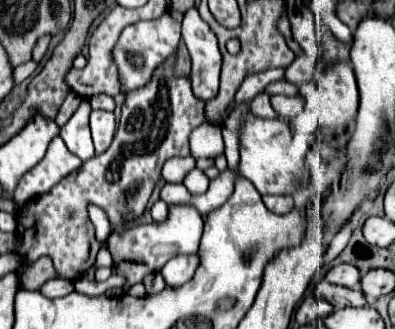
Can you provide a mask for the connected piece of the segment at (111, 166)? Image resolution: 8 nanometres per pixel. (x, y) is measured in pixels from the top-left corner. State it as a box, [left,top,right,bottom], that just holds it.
[16,58,206,280]

